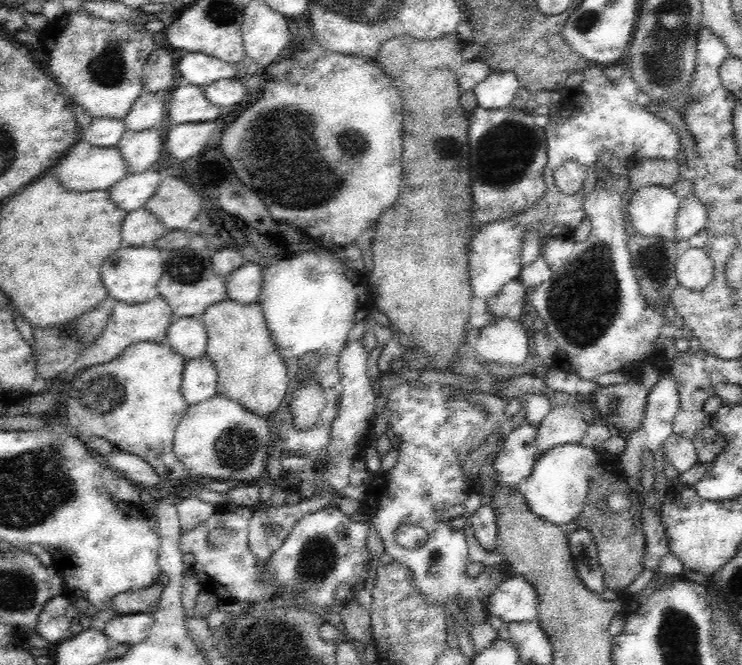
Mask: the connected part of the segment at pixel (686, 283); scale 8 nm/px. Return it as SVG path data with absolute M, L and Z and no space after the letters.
M690 247L680 252L675 264L680 286L692 290L700 290L708 285L714 269L713 260L703 248Z

